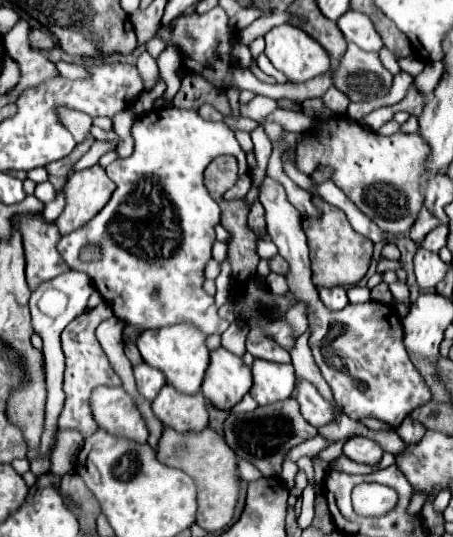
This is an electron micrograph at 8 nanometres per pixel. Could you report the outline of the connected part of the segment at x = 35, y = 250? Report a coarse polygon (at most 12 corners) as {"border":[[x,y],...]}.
{"border":[[40,215],[16,223],[26,251],[26,281],[70,271],[56,251],[60,235]]}

